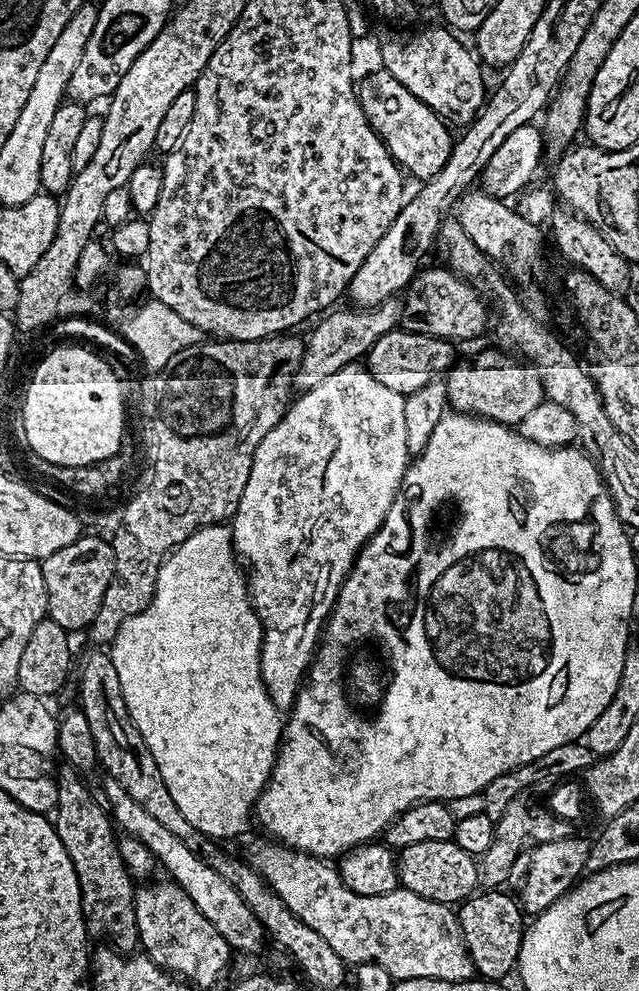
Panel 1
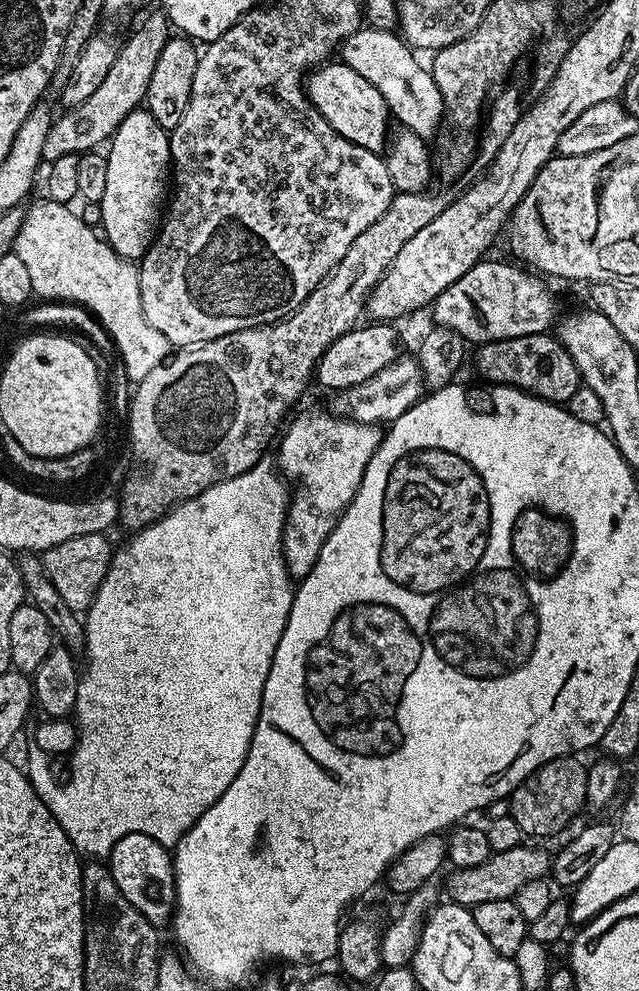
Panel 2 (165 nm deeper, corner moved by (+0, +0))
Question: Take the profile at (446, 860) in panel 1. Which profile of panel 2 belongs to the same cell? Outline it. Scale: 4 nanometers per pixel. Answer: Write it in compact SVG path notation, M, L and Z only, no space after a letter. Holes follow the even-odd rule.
M521 846L514 850L505 852L493 852L487 862L482 866L470 866L469 868L457 868L449 871L448 876L448 896L447 899L453 904L460 904L466 909L474 909L482 902L498 902L499 900L511 900L519 897L519 892L527 884L532 884L535 880L540 880L543 876L547 877L550 872L550 856L540 848L527 848Z

